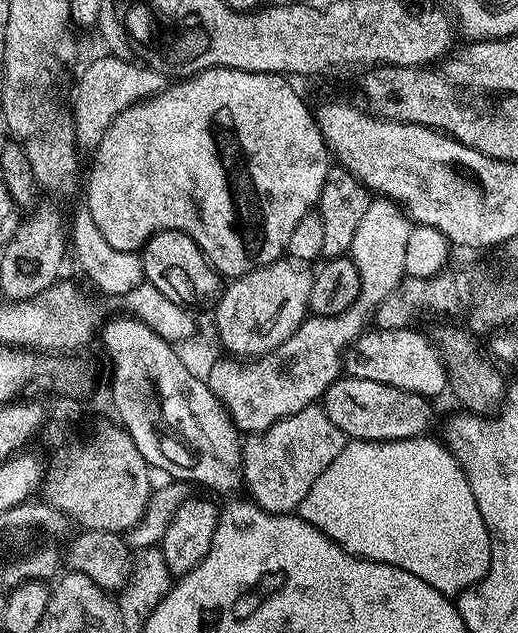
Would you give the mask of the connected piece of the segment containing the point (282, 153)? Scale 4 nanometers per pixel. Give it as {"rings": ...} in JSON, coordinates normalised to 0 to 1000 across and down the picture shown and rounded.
{"rings":[[[411,106],[400,112],[384,112],[365,120],[369,125],[359,125],[353,131],[330,130],[322,137],[315,141],[307,150],[295,150],[292,156],[280,156],[276,163],[264,163],[255,166],[247,172],[239,172],[239,179],[232,179],[222,185],[208,197],[208,204],[197,213],[195,223],[185,227],[185,237],[189,239],[181,245],[181,259],[174,264],[174,284],[170,281],[162,289],[162,305],[166,299],[166,314],[162,314],[162,324],[178,336],[178,349],[185,349],[185,362],[193,362],[195,371],[201,373],[201,381],[208,381],[208,387],[216,387],[220,393],[232,393],[234,397],[264,398],[268,393],[282,389],[282,384],[301,370],[305,365],[346,365],[355,368],[363,374],[371,374],[371,381],[378,381],[378,387],[398,401],[398,411],[407,415],[415,428],[429,438],[458,438],[461,434],[475,434],[483,428],[490,428],[496,422],[508,422],[519,415],[531,415],[533,411],[546,408],[552,389],[556,387],[556,374],[564,374],[564,362],[571,362],[573,352],[579,349],[579,343],[600,338],[608,332],[614,313],[620,311],[620,299],[625,295],[627,276],[639,267],[641,246],[631,234],[625,216],[622,215],[622,205],[614,201],[614,190],[608,177],[591,171],[591,163],[583,158],[583,150],[566,137],[562,126],[550,118],[519,118],[517,115],[479,115],[477,112],[465,112],[463,109],[440,109],[438,106]]]}

